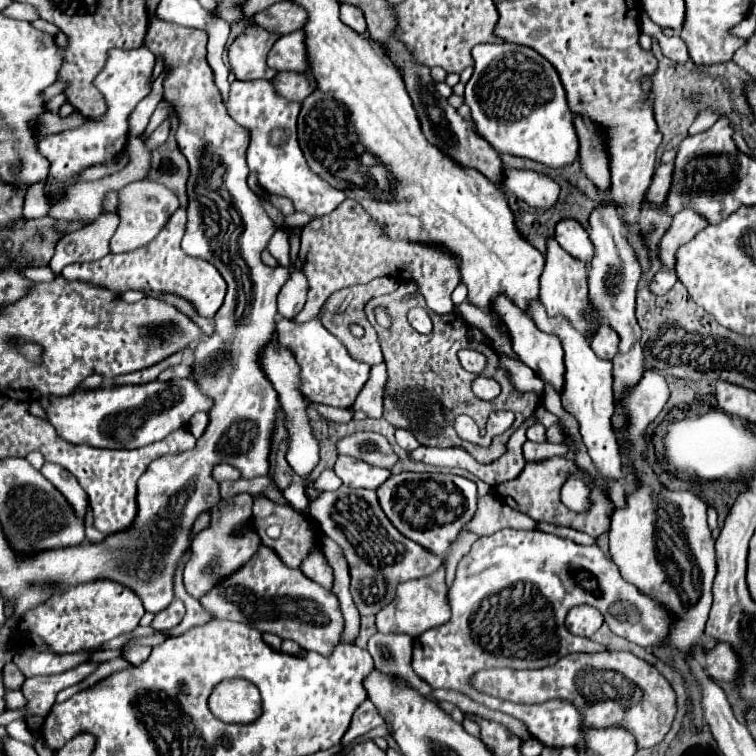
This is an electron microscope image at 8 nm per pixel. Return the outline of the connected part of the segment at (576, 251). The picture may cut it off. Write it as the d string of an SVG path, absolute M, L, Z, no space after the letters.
M564 218L556 224L556 234L554 234L556 242L572 256L590 262L590 258L594 256L594 246L588 238L588 232L580 226L578 220L574 218Z

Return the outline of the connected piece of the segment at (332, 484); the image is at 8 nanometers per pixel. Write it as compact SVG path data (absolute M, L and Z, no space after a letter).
M324 470L316 480L316 486L320 490L336 490L336 488L340 488L340 484L342 484L342 480L334 474L334 470Z

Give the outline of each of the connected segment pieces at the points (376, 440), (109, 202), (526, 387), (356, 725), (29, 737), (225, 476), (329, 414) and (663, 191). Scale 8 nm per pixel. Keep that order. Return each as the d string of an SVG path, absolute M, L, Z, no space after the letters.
M354 432L350 436L344 436L336 442L336 450L338 454L354 456L372 466L382 466L388 470L398 462L398 456L394 454L390 442L378 432Z
M110 192L102 202L102 214L118 214L120 208L120 196L118 192Z
M500 354L500 360L502 360L502 366L512 374L512 384L516 390L520 392L542 392L542 382L540 378L526 366L522 364L520 360L512 360L512 358L506 358Z
M366 700L366 702L364 702L364 704L360 704L360 706L358 706L358 710L354 712L352 724L350 724L348 732L344 734L344 738L346 738L346 740L342 740L342 742L348 746L354 738L358 738L358 736L362 736L362 734L366 734L366 732L374 730L374 728L376 728L376 726L380 726L380 724L382 724L382 716L378 714L376 706L374 706L370 700Z
M15 720L6 726L8 728L8 734L14 738L14 740L20 740L20 742L26 742L29 746L34 746L36 742L35 735L28 730L26 723L23 720Z
M218 464L212 472L214 480L238 480L240 478L240 470L230 466L230 464Z
M316 406L316 410L334 422L348 422L350 420L350 410L336 410L336 408L328 408L328 406Z
M674 162L658 166L658 170L654 172L654 178L652 178L652 184L648 188L648 194L646 194L648 202L662 204L666 200L666 194L670 192L670 178L672 178L672 174L674 174Z

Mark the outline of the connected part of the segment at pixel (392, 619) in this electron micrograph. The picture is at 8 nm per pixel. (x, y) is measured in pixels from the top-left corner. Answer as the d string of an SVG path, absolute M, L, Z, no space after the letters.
M440 566L434 574L420 578L420 580L408 580L398 586L396 598L378 612L376 626L380 632L402 632L412 638L418 638L428 628L436 628L440 624L446 624L450 620L450 606L448 606L448 588L444 582L446 570Z

